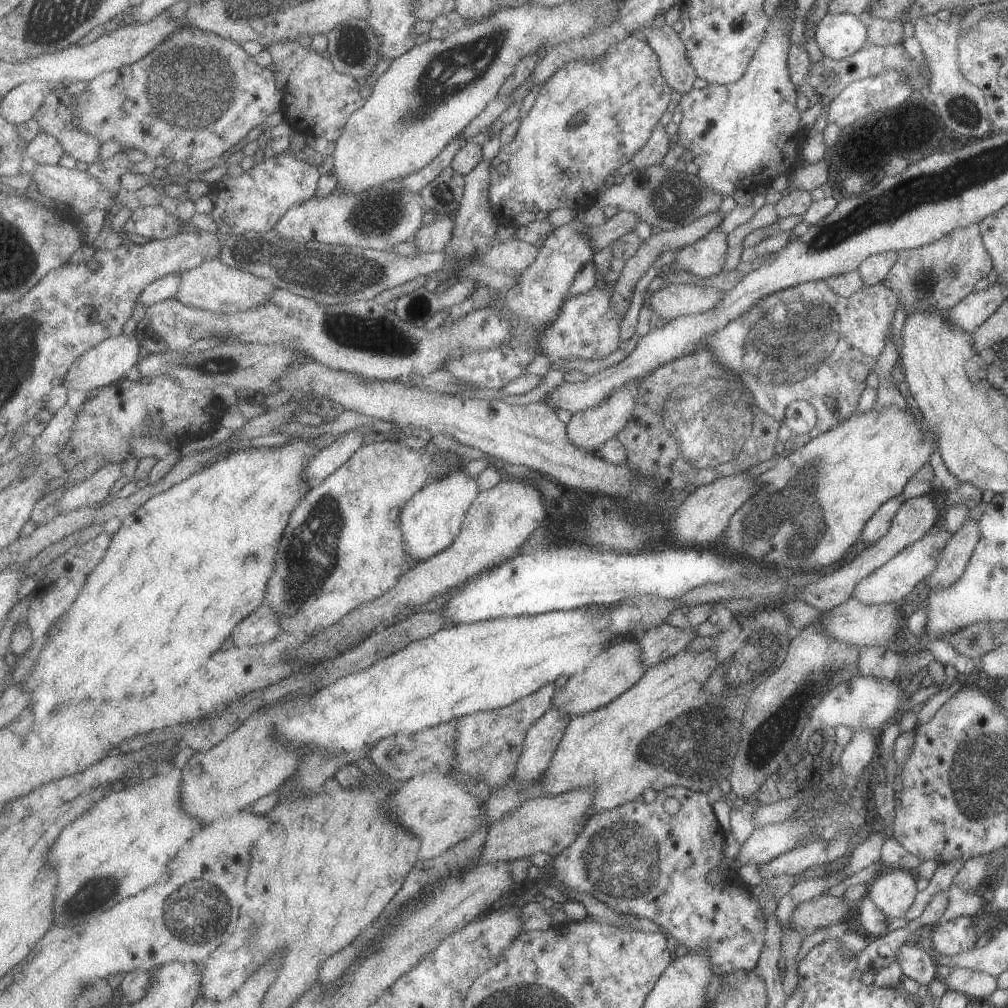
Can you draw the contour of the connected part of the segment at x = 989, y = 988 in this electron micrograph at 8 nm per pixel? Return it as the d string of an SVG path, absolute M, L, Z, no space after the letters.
M957 966L951 967L950 974L945 978L940 975L935 978L945 985L945 990L959 992L980 1002L986 1000L997 989L995 977Z

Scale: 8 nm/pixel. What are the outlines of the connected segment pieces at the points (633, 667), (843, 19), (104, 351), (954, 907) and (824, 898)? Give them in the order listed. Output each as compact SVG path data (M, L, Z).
M617 642L608 645L584 670L571 677L563 687L556 689L552 699L553 708L560 709L569 717L596 711L633 687L646 672L646 668L640 662L640 648L635 642Z
M826 13L813 36L824 57L842 60L865 46L866 26L863 20L848 13Z
M138 333L132 338L123 334L122 336L105 340L96 348L89 350L71 366L63 386L66 390L83 391L88 396L91 396L99 389L121 382L131 372L131 368L138 364L139 350L141 350L138 337Z
M953 888L949 892L949 904L944 904L942 908L943 915L940 920L934 922L930 929L961 916L975 918L985 912L985 904L986 896L971 894L961 891L959 888Z
M826 893L821 894L793 908L790 915L791 927L802 937L810 935L816 928L839 923L843 916L849 913L849 905L852 904L843 897L835 898Z

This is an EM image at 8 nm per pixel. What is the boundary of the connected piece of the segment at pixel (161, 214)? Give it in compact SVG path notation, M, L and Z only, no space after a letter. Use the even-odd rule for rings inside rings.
M163 206L140 208L133 212L125 223L123 233L131 233L137 236L156 239L167 239L183 232L184 226L177 218L170 216Z

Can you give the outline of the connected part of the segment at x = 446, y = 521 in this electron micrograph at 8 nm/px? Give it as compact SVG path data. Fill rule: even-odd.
M463 469L442 479L437 479L420 492L404 507L400 517L400 528L409 554L417 561L431 559L455 543L461 535L469 508L480 496L477 477L467 476Z

